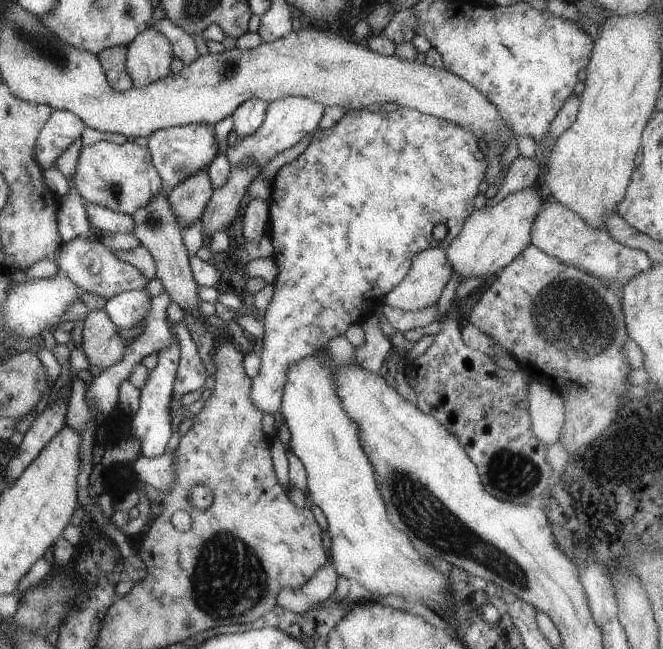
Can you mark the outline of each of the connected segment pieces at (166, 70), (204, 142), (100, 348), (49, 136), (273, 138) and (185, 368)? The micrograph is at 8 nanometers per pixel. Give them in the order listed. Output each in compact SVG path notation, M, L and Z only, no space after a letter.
M153 26L136 36L127 46L126 56L125 67L132 79L132 87L147 87L171 73L173 50L170 41L164 33L158 32Z
M192 123L157 130L148 137L148 144L152 164L163 180L163 190L166 194L186 178L198 171L208 169L219 153L214 125L204 123Z
M104 309L89 312L83 321L81 346L90 364L109 367L119 361L125 346L107 312Z
M53 109L50 118L39 132L35 157L43 171L57 168L58 157L84 132L82 119L64 109Z
M285 96L272 101L267 106L264 122L250 136L238 138L234 145L228 145L226 158L232 167L243 169L247 165L257 165L262 169L280 152L298 144L305 134L318 128L325 106L306 97Z
M181 320L171 328L181 346L181 359L175 378L172 402L170 403L173 417L178 408L178 399L183 394L192 392L192 390L203 389L204 382L206 382L206 377L209 374L198 354L197 346L192 340L191 332L188 330L186 323Z

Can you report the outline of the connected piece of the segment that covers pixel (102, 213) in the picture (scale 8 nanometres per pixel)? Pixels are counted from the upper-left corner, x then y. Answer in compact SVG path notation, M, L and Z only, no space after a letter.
M87 203L85 211L92 229L101 235L104 232L111 234L122 232L122 234L135 235L135 222L130 215L120 214L94 203Z

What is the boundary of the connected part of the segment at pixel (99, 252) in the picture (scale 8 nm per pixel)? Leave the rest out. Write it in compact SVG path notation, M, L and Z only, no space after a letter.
M80 235L63 243L56 258L60 271L66 273L66 276L70 277L70 280L73 280L81 290L98 294L98 296L110 300L117 294L147 286L149 280L144 278L138 268L112 254L110 248L101 243L100 238L90 242L86 237Z

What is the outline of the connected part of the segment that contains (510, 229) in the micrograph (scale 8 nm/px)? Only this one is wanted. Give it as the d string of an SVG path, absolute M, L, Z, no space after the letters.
M529 187L506 196L506 198L502 199L495 206L486 205L479 209L475 208L474 212L471 212L471 215L466 219L458 236L445 249L453 272L456 272L462 280L472 277L480 279L486 275L494 278L498 275L500 270L507 264L510 264L510 261L514 260L514 257L518 256L518 253L522 252L522 249L531 243L531 230L534 226L535 216L539 213L546 200L546 198L542 199L540 195L533 187Z

